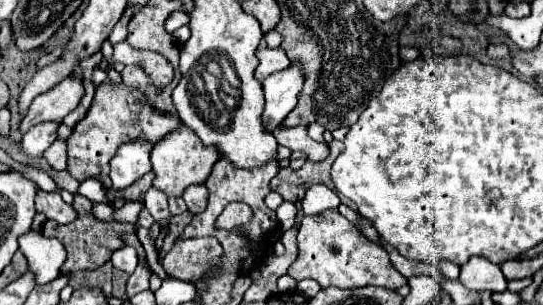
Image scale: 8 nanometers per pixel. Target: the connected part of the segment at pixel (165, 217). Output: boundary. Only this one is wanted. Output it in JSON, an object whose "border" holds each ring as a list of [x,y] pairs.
{"border":[[[149,189],[145,193],[145,207],[149,209],[149,213],[155,217],[155,221],[159,221],[161,225],[169,225],[171,223],[171,211],[167,205],[167,195],[159,193],[157,189]]]}

